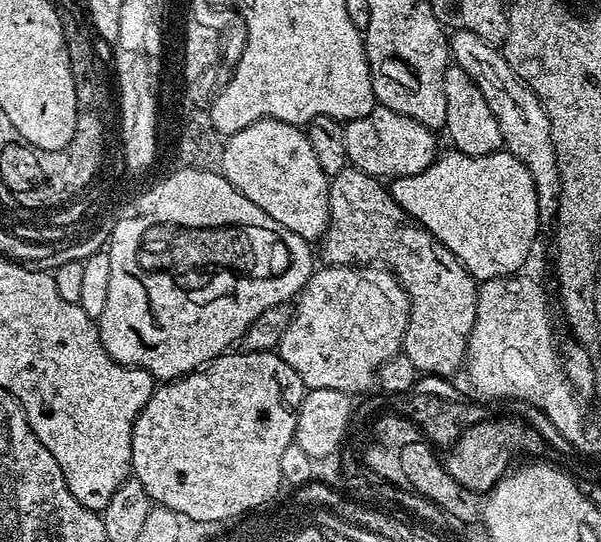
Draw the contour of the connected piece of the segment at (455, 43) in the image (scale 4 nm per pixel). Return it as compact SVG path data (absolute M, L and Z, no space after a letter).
M455 30L448 41L453 62L469 75L484 96L500 128L503 148L520 159L532 175L532 183L538 196L538 223L542 227L553 226L558 220L560 203L560 171L556 163L555 144L552 143L551 120L535 93L512 71L511 65L499 48L486 44L472 32Z

